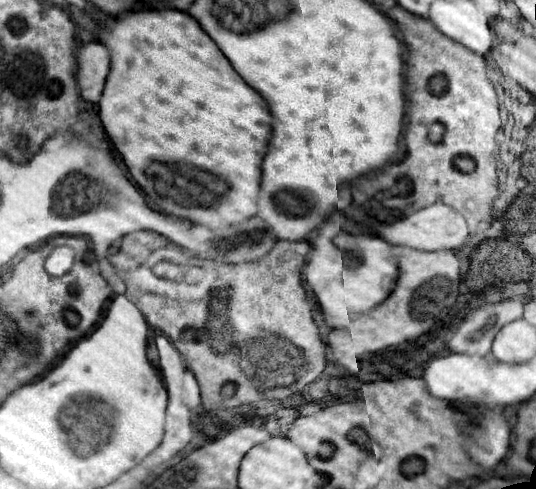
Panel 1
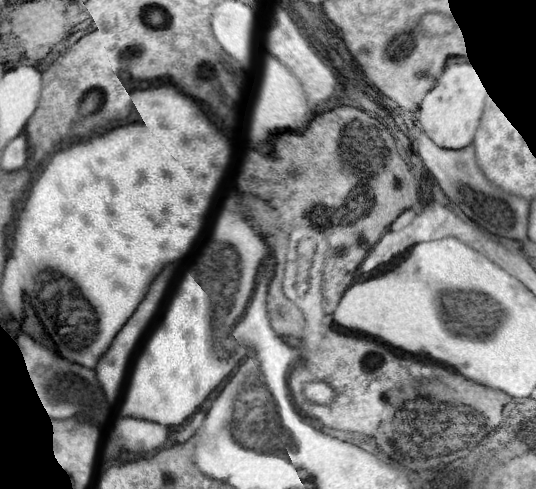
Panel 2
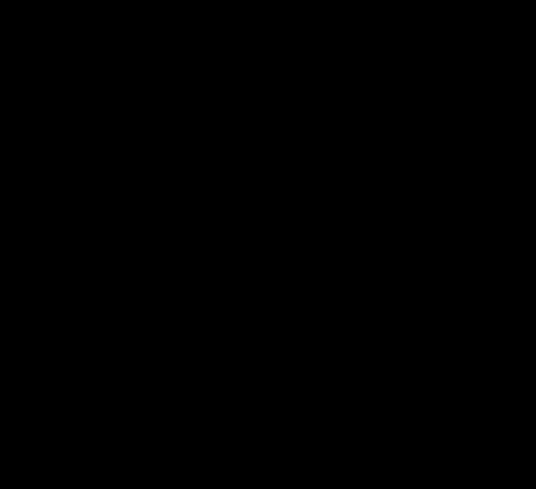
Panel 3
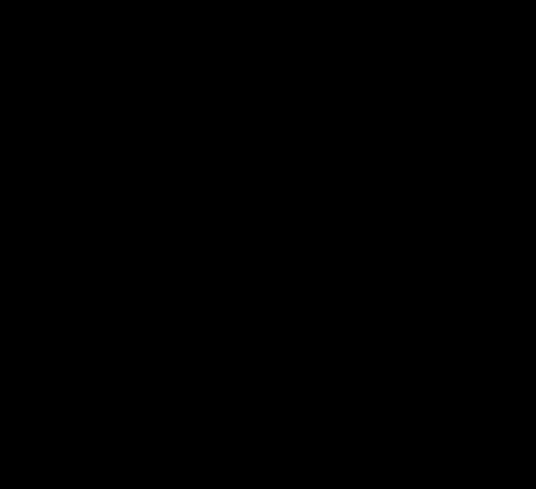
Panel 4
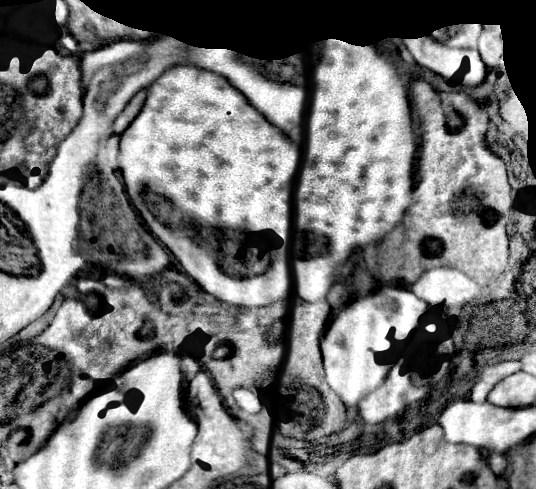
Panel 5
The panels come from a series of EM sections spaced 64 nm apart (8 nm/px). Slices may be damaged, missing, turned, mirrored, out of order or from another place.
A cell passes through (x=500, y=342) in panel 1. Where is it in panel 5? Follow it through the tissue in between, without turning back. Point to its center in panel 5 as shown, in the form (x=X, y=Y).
(x=517, y=390)

